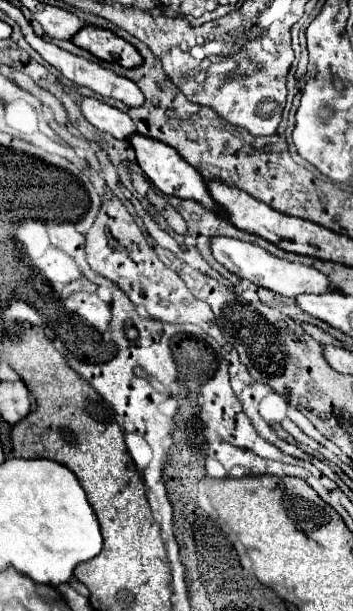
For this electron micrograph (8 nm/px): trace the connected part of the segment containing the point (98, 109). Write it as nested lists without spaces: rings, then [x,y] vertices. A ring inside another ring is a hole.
[[[83,97],[81,111],[93,127],[113,135],[115,139],[127,139],[129,135],[133,135],[137,131],[137,127],[133,125],[133,121],[127,113],[123,113],[99,99]]]

